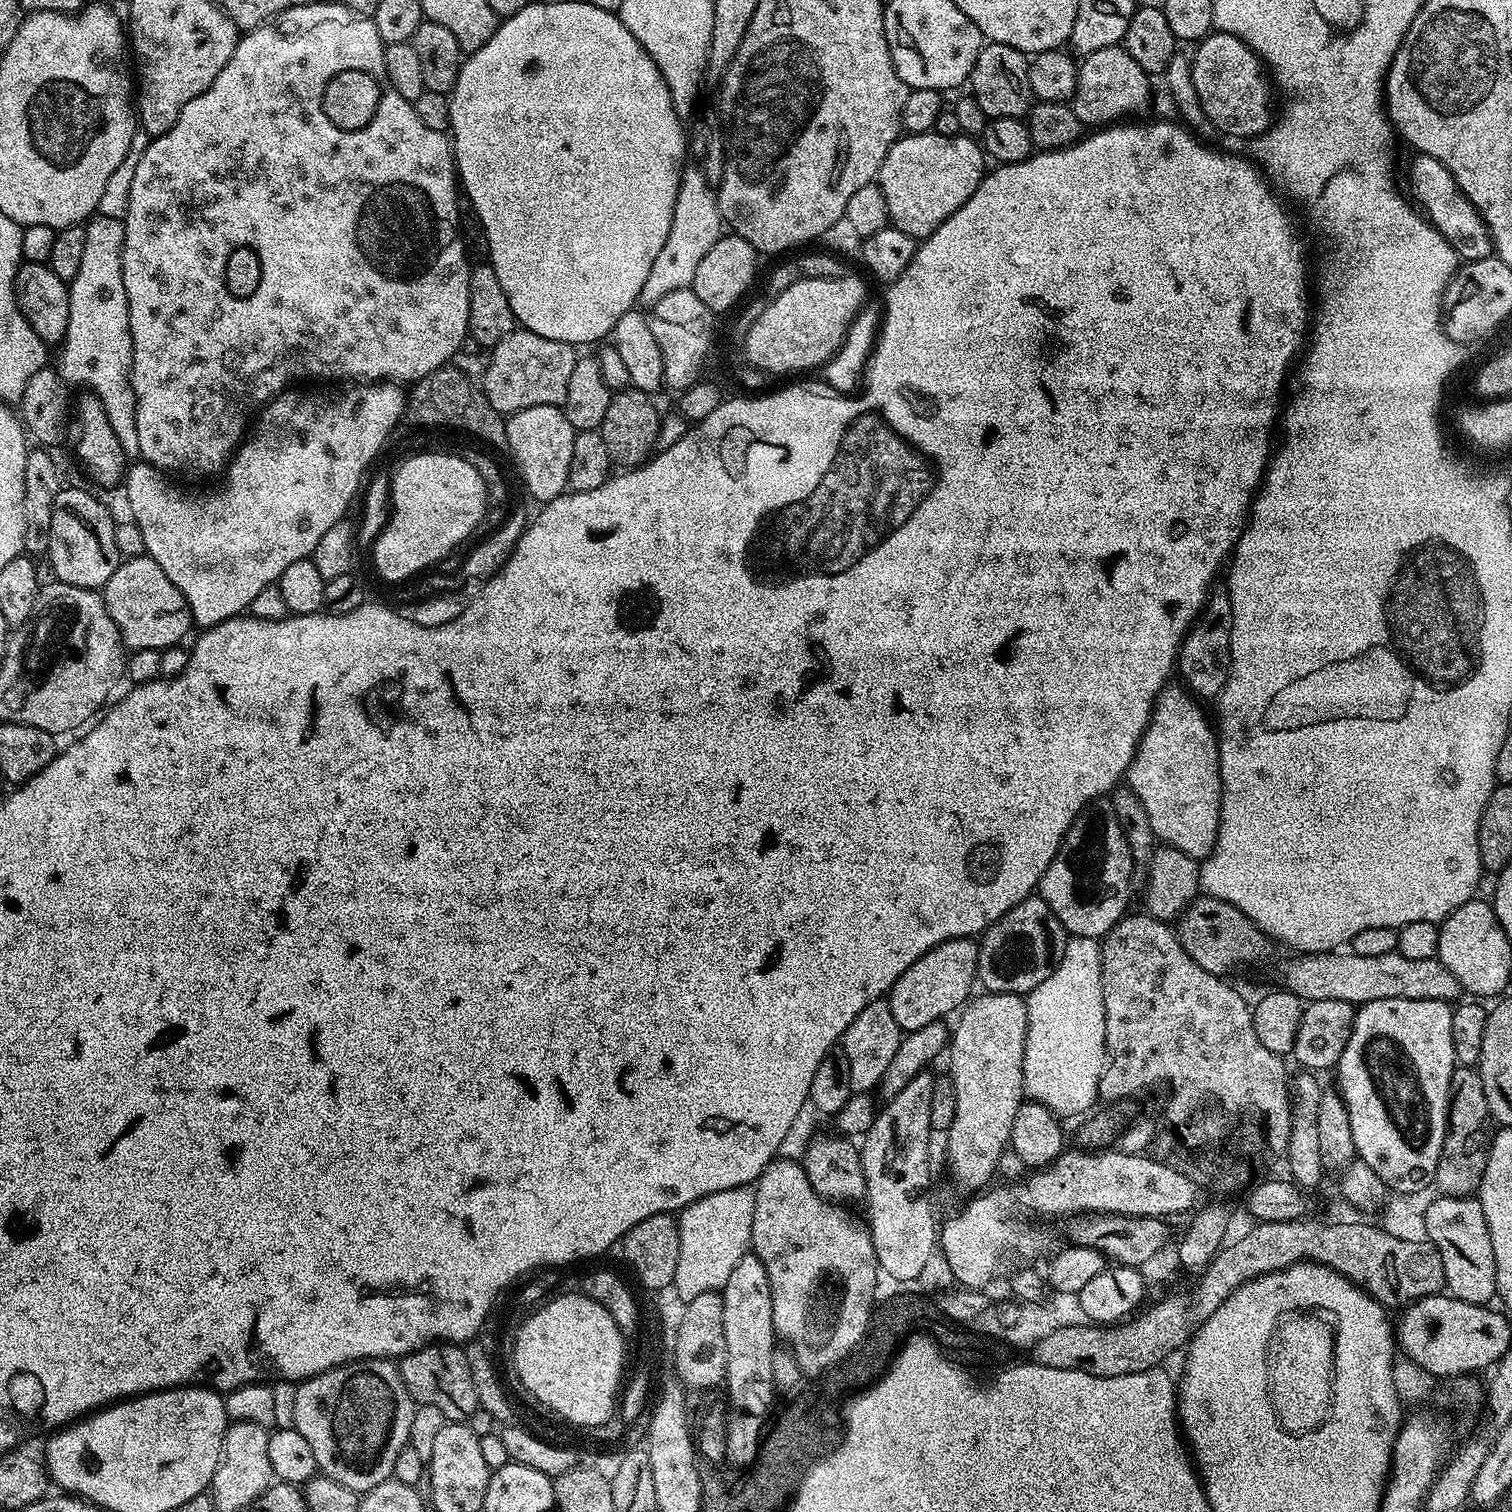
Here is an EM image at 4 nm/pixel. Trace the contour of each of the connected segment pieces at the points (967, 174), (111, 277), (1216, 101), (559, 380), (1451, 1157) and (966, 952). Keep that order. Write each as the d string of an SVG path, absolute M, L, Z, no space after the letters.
M934 130L901 135L890 146L878 177L891 227L917 238L938 230L984 181L984 160L981 141L969 135L943 136Z
M96 214L86 224L86 250L82 254L82 267L70 282L69 328L60 352L58 371L69 385L85 384L91 395L97 396L122 442L125 457L132 458L138 453L138 422L136 421L136 395L132 389L132 335L128 317L128 299L126 286L122 278L124 265L124 221L118 218L106 218Z
M1219 30L1209 32L1195 48L1196 53L1192 52L1190 56L1194 88L1197 90L1198 102L1215 131L1220 134L1225 132L1228 136L1255 138L1271 128L1274 119L1274 108L1272 112L1274 84L1260 55L1246 42L1242 42L1242 38Z
M520 326L506 334L506 338L494 345L487 356L482 389L494 410L511 414L530 406L558 408L566 402L570 373L578 359L577 349L573 345L554 338L542 338L542 334L534 334L529 328Z
M1457 1066L1450 1074L1450 1094L1448 1095L1448 1131L1444 1134L1442 1142L1442 1150L1438 1154L1438 1166L1436 1167L1435 1187L1440 1187L1439 1191L1445 1196L1472 1196L1480 1187L1480 1179L1482 1178L1482 1170L1486 1166L1486 1158L1488 1157L1488 1146L1490 1143L1490 1128L1488 1132L1488 1124L1490 1125L1490 1117L1488 1115L1488 1103L1486 1102L1486 1090L1482 1090L1482 1078L1479 1071L1472 1066Z
M954 938L934 946L898 982L894 982L892 991L886 999L890 1006L890 1014L894 1014L894 1022L898 1022L901 1033L922 1030L922 1026L930 1026L930 1022L944 1020L952 1011L963 1009L973 991L972 983L978 980L979 943L972 938Z

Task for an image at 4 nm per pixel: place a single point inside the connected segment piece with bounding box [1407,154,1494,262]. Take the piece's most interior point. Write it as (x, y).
(1438, 196)

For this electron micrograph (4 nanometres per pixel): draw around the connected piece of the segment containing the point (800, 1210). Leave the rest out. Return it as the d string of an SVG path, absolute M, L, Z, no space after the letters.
M783 1158L771 1160L756 1179L754 1191L756 1201L750 1248L761 1260L769 1278L776 1326L796 1345L797 1356L807 1372L818 1372L853 1347L856 1337L864 1332L868 1301L873 1297L878 1269L872 1236L861 1221L859 1224L851 1220L841 1205L823 1200L814 1186L810 1186L797 1161L795 1164Z

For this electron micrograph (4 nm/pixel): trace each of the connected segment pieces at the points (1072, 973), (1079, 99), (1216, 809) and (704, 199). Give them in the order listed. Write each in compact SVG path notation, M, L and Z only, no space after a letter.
M1072 936L1056 969L1033 992L1027 993L1028 1029L1024 1047L1024 1090L1031 1099L1046 1104L1057 1116L1076 1116L1080 1108L1097 1103L1100 1075L1104 1073L1104 999L1100 985L1100 945L1094 936Z
M1106 46L1106 50L1094 50L1094 54L1083 57L1078 64L1078 82L1076 83L1076 89L1072 95L1070 106L1074 110L1074 114L1080 119L1081 125L1084 126L1104 126L1109 122L1120 122L1125 118L1136 118L1139 112L1144 112L1148 108L1148 103L1152 100L1152 84L1150 81L1149 73L1142 70L1142 66L1138 66L1138 62L1134 62L1134 58L1130 58L1130 54L1123 48L1123 46Z
M1172 682L1160 691L1156 706L1152 709L1152 718L1148 721L1148 729L1136 747L1136 756L1130 762L1126 777L1127 787L1142 798L1142 806L1146 806L1146 815L1150 818L1150 826L1154 830L1157 841L1161 845L1182 850L1196 861L1203 861L1214 850L1214 842L1218 838L1220 825L1220 745L1218 732L1208 721L1203 712L1201 701L1193 696L1187 688Z
M685 167L684 173L680 176L678 198L674 202L674 218L670 222L670 234L666 234L666 242L662 245L662 250L658 250L658 258L654 258L650 274L646 274L646 282L642 282L639 303L651 306L666 298L666 294L674 290L691 288L694 273L698 271L698 262L706 258L710 246L714 246L714 242L718 242L721 235L722 217L720 206L716 203L713 185L706 182L703 167Z

